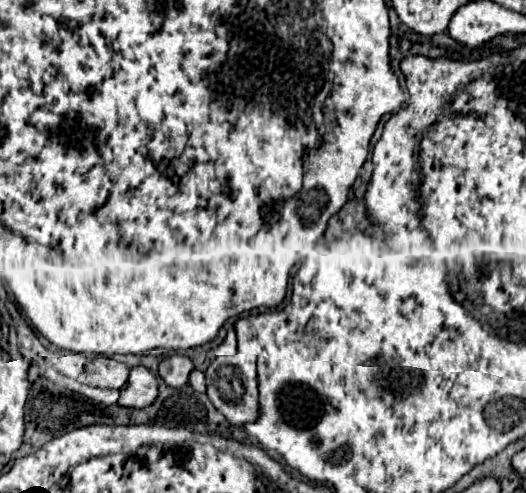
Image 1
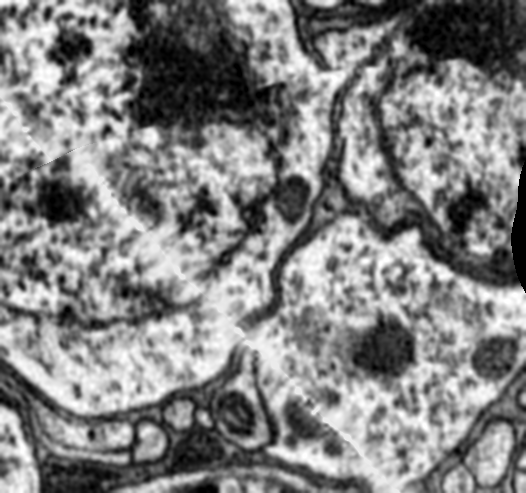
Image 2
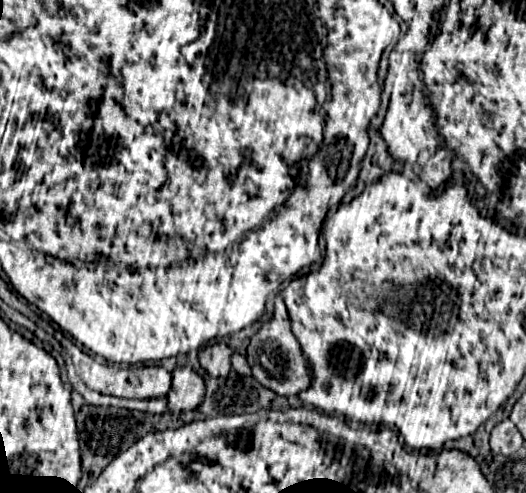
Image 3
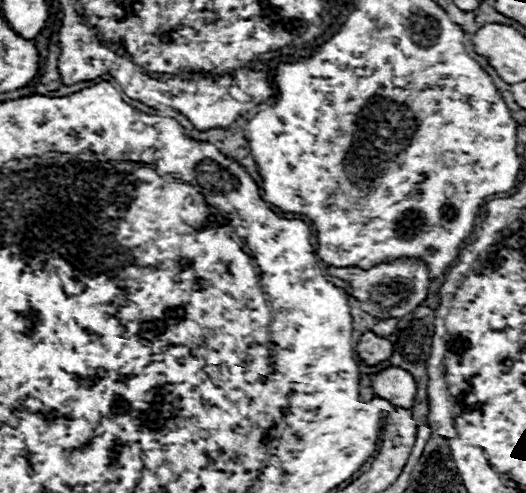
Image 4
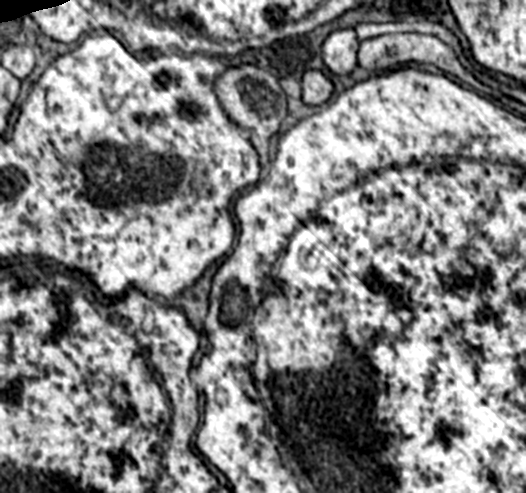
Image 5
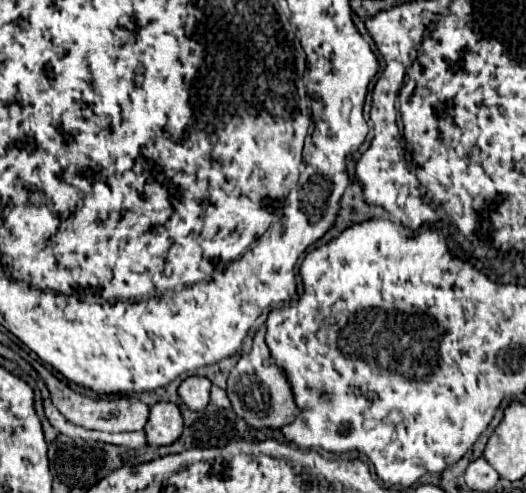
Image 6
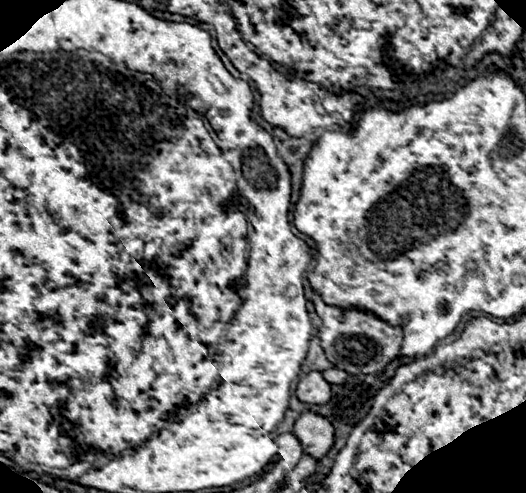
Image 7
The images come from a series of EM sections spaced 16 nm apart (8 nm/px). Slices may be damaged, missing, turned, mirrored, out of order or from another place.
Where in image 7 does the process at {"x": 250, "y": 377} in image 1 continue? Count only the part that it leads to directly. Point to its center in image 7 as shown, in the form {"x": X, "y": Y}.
{"x": 360, "y": 342}

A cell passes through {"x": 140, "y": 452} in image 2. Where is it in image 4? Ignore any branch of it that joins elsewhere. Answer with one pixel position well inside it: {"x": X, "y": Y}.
{"x": 397, "y": 385}

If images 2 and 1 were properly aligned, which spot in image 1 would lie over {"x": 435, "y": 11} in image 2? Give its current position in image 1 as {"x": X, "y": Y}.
{"x": 525, "y": 63}

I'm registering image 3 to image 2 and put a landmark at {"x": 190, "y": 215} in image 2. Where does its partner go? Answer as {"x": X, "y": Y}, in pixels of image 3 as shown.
{"x": 236, "y": 173}

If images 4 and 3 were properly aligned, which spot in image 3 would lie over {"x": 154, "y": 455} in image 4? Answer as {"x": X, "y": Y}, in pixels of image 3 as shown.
{"x": 54, "y": 154}

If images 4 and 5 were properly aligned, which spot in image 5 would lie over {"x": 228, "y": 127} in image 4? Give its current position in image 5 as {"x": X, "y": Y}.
{"x": 183, "y": 315}

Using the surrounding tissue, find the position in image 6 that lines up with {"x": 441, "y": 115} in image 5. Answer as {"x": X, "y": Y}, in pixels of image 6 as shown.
{"x": 76, "y": 341}

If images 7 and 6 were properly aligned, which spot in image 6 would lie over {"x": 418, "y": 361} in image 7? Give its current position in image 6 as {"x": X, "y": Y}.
{"x": 289, "y": 447}

